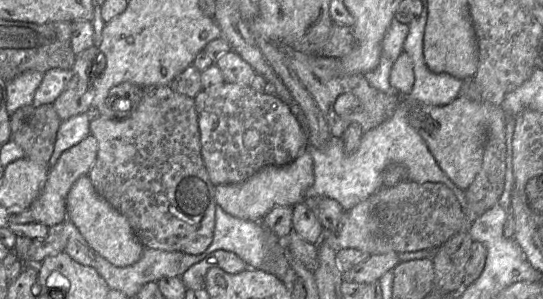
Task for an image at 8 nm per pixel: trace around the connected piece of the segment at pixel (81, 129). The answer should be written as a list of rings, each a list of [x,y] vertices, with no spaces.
[[[91,112],[72,116],[61,122],[57,132],[53,153],[49,159],[49,168],[53,167],[60,155],[76,145],[90,134]]]

